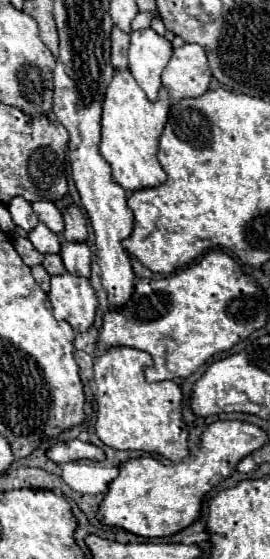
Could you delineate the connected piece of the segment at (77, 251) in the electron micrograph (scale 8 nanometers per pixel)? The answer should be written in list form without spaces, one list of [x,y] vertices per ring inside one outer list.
[[[61,240],[61,258],[67,272],[73,272],[77,276],[91,276],[91,250],[87,242],[69,242]]]

